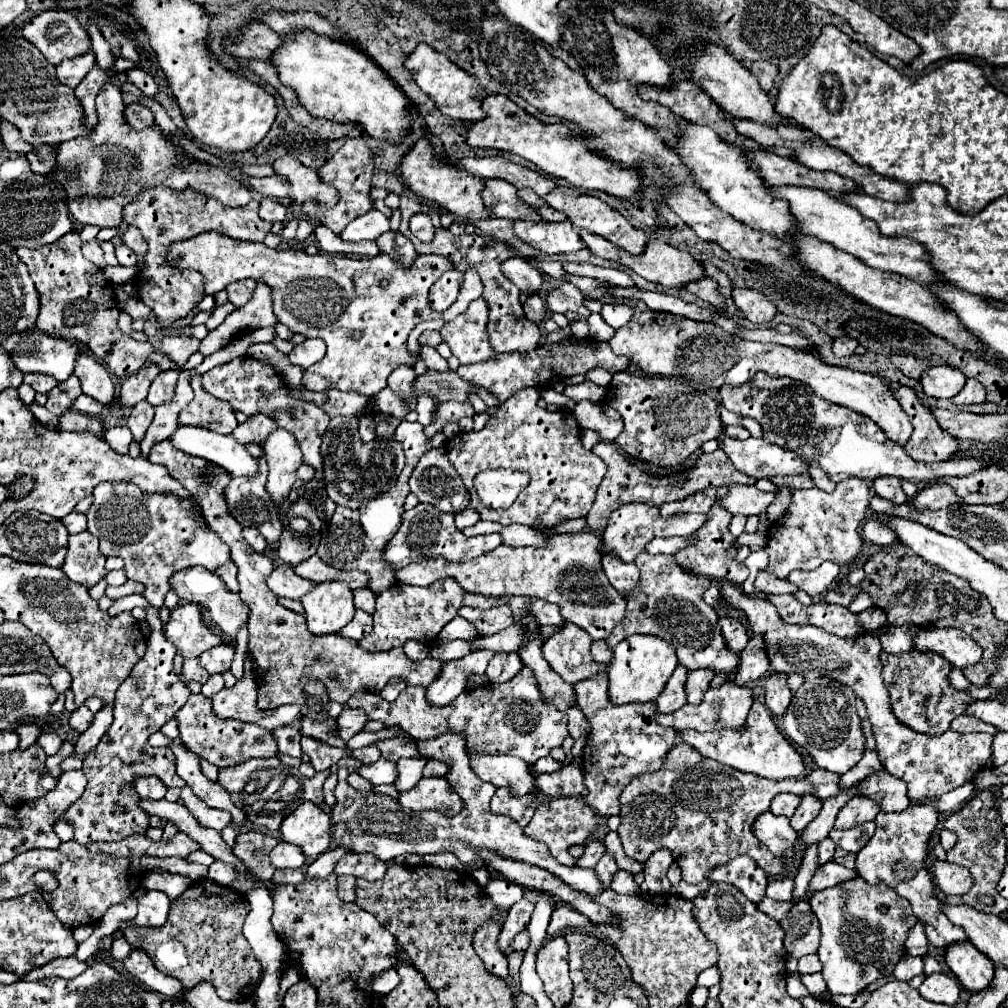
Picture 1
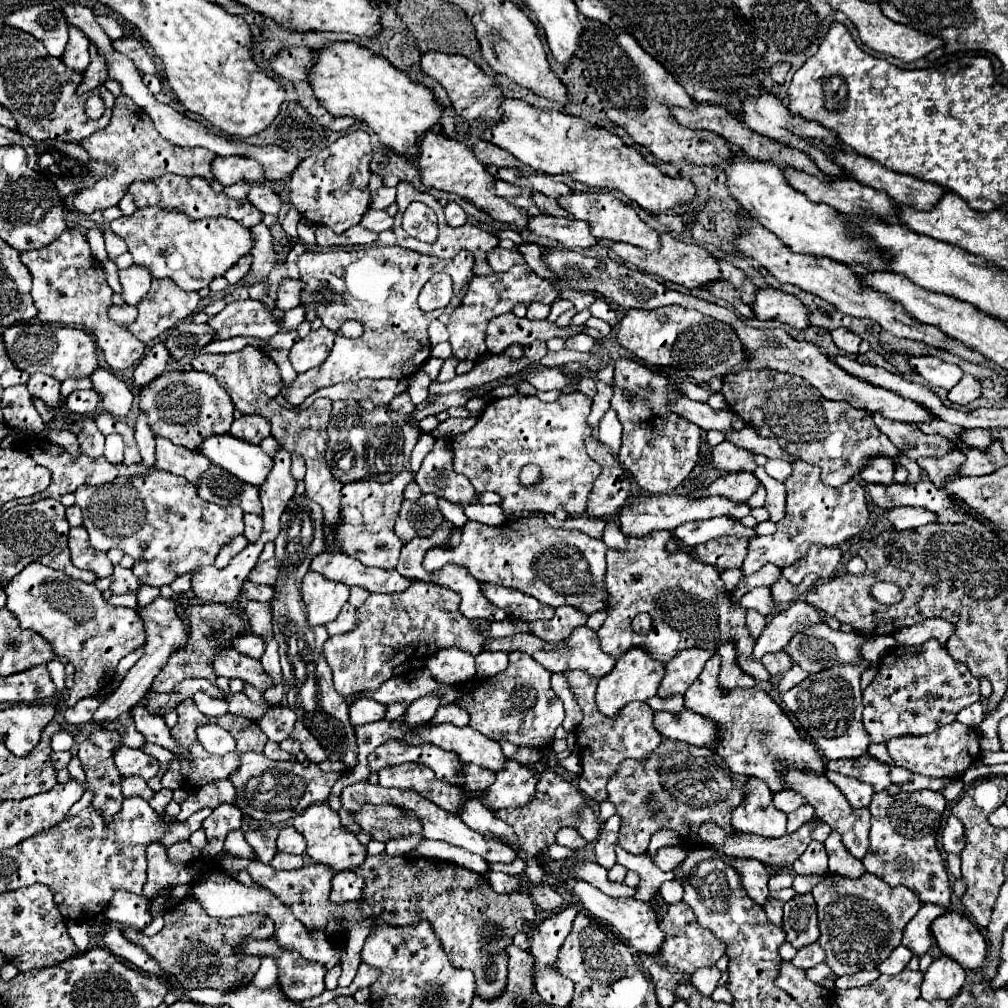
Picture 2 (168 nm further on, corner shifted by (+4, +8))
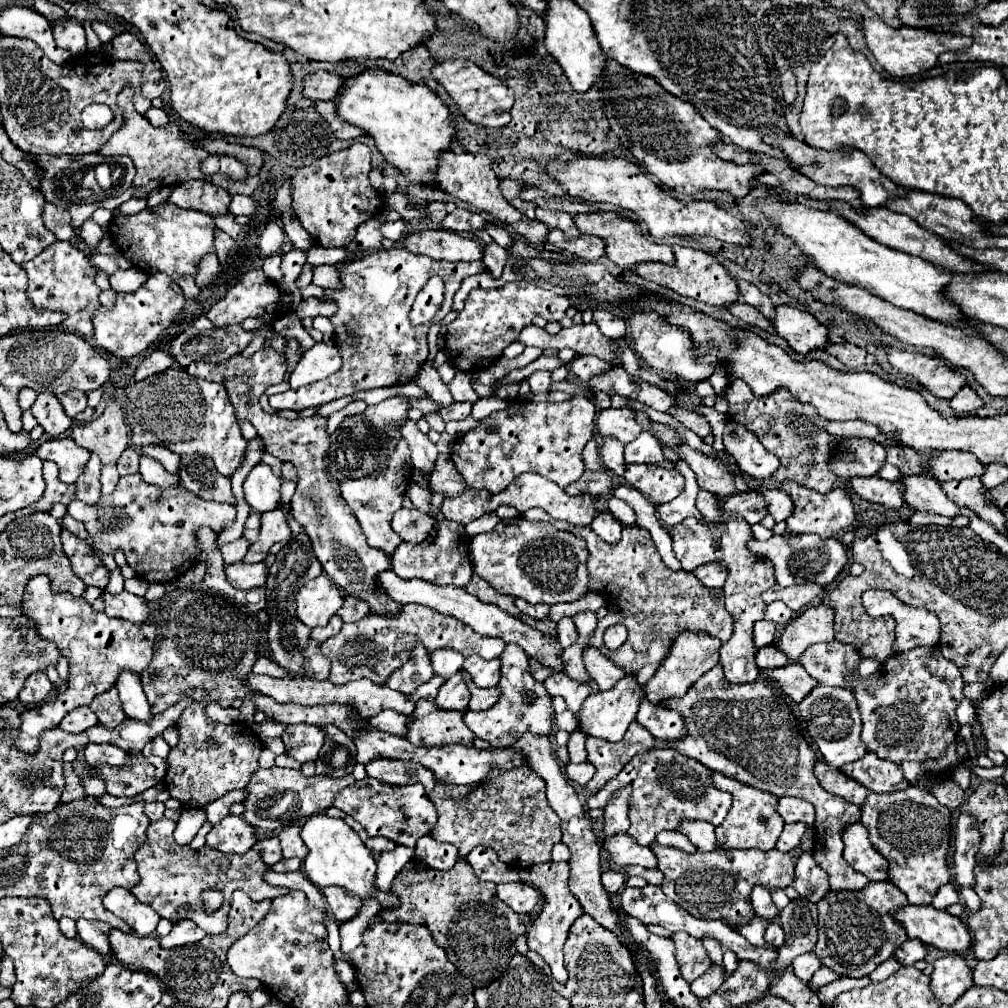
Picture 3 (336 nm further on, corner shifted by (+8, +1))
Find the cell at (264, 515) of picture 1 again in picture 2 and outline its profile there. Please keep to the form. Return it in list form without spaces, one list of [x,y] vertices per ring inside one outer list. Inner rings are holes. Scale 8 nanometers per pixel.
[[[210,463],[208,471],[204,471],[204,477],[200,477],[198,495],[204,501],[212,501],[220,507],[238,505],[244,509],[244,513],[256,513],[262,515],[262,505],[258,499],[258,487],[242,483],[234,475],[228,475],[222,467],[216,467]]]

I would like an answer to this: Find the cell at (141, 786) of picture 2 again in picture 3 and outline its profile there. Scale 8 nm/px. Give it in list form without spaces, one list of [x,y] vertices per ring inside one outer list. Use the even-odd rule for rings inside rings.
[[[130,754],[132,762],[128,770],[120,770],[114,766],[96,766],[98,778],[106,782],[106,792],[112,796],[134,798],[144,790],[160,784],[166,774],[166,760],[158,756],[144,758],[142,754]]]

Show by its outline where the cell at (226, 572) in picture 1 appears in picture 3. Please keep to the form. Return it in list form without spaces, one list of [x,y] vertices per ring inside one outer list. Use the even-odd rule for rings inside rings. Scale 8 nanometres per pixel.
[[[238,538],[236,542],[230,542],[226,546],[222,546],[222,556],[224,556],[224,564],[230,566],[234,562],[240,562],[248,550],[250,542],[246,538]]]

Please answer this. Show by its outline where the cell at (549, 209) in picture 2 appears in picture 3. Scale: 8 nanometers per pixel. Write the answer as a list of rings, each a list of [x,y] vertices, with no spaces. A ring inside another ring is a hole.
[[[536,208],[536,220],[544,222],[548,228],[560,228],[568,236],[580,236],[580,230],[574,226],[572,216],[566,212],[552,212],[546,208]]]

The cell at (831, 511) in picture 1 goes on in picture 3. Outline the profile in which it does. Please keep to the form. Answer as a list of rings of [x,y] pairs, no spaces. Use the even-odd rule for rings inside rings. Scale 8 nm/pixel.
[[[784,480],[780,490],[784,494],[788,494],[792,498],[792,502],[794,502],[794,512],[786,520],[786,532],[784,532],[786,536],[794,536],[794,534],[818,534],[820,538],[836,538],[842,532],[854,530],[856,524],[858,524],[852,498],[844,490],[840,490],[840,488],[834,488],[832,492],[822,496],[820,492],[816,492],[812,488],[800,486],[800,484],[792,482],[792,480]]]

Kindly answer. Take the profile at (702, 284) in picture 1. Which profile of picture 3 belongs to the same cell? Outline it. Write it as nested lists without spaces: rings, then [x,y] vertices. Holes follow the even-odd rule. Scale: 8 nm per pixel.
[[[734,302],[734,304],[730,304],[728,306],[728,312],[732,314],[732,316],[736,316],[736,318],[740,318],[742,322],[746,322],[746,324],[750,324],[750,326],[756,326],[756,328],[762,328],[762,330],[766,330],[766,332],[774,332],[772,330],[772,324],[770,324],[770,320],[768,318],[764,318],[760,312],[756,312],[752,306],[748,306],[748,304],[742,304],[742,302]]]

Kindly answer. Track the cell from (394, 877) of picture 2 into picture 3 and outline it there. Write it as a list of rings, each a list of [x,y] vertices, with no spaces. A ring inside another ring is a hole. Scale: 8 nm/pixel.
[[[412,860],[392,882],[392,894],[400,900],[400,906],[384,908],[380,918],[384,922],[426,924],[434,936],[434,942],[448,952],[456,970],[468,976],[474,988],[484,988],[506,970],[516,952],[516,936],[526,934],[532,922],[530,914],[516,914],[502,900],[498,900],[494,886],[494,882],[478,880],[472,866],[464,860],[446,872]]]

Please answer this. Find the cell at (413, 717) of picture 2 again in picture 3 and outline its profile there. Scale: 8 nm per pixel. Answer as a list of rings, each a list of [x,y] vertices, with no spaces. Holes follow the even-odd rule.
[[[454,674],[452,678],[448,678],[440,690],[438,690],[438,696],[434,698],[436,700],[436,706],[438,708],[444,708],[444,710],[466,710],[468,708],[468,698],[470,698],[470,692],[462,680],[462,674]]]

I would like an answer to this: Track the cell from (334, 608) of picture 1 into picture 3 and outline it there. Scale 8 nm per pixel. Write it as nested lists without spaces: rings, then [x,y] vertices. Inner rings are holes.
[[[320,574],[314,580],[308,580],[300,592],[296,594],[296,616],[308,626],[308,628],[316,628],[316,626],[326,626],[328,620],[338,612],[338,608],[342,606],[344,598],[342,594],[338,594],[338,586],[332,586],[332,580],[326,574]]]

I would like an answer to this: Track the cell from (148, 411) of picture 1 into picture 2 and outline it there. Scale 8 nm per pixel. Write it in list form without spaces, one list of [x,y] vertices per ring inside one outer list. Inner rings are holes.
[[[140,413],[136,417],[136,441],[138,441],[138,449],[142,453],[142,463],[148,467],[154,467],[156,463],[156,455],[154,455],[154,433],[148,427],[148,419],[144,413]]]

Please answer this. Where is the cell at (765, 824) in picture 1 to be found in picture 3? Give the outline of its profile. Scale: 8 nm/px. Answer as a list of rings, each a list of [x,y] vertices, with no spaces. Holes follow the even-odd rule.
[[[714,772],[712,782],[714,782],[714,786],[724,788],[726,792],[730,792],[734,796],[734,802],[732,802],[732,808],[730,808],[726,820],[716,828],[718,842],[728,850],[730,848],[758,848],[758,850],[776,848],[776,842],[778,842],[782,828],[784,828],[784,820],[776,812],[778,798],[768,794],[768,792],[746,786],[742,782],[736,782],[736,780],[720,774],[720,772]]]

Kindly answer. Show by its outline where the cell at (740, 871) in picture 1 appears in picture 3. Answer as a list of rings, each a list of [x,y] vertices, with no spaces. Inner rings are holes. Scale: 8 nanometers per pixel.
[[[756,886],[750,894],[750,902],[752,902],[752,908],[758,916],[764,916],[764,918],[774,918],[778,916],[778,908],[774,906],[772,898],[770,898],[770,890],[764,888],[764,886]]]

